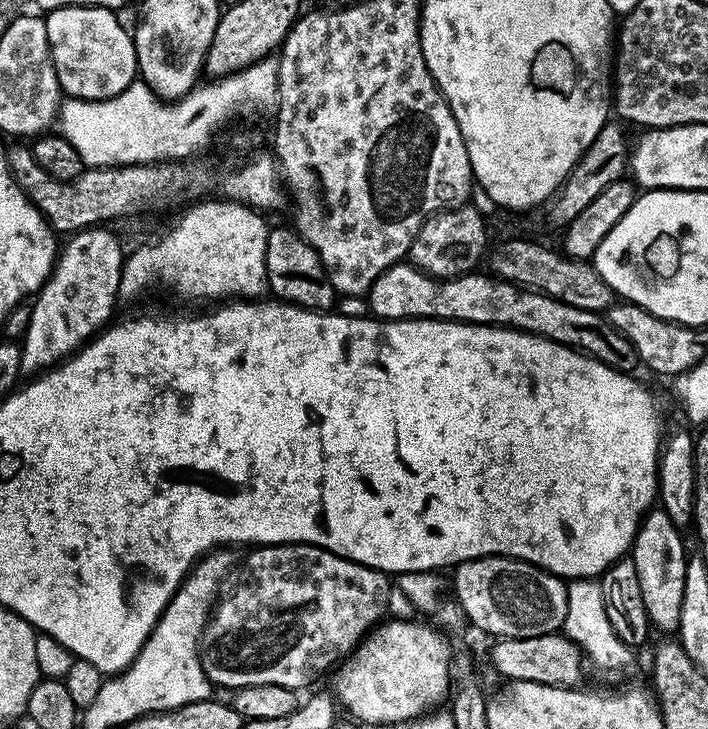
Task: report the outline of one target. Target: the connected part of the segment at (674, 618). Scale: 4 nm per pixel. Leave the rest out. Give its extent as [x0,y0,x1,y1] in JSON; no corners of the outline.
[630,506,689,634]

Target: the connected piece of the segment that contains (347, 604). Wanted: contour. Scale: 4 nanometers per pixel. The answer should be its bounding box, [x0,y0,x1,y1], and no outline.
[200,544,389,690]

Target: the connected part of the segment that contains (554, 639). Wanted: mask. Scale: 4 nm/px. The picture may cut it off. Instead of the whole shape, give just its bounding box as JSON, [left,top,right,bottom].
[492,632,586,688]

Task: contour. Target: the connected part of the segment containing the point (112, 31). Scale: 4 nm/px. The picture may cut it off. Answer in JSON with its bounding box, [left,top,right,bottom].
[44,6,137,100]

